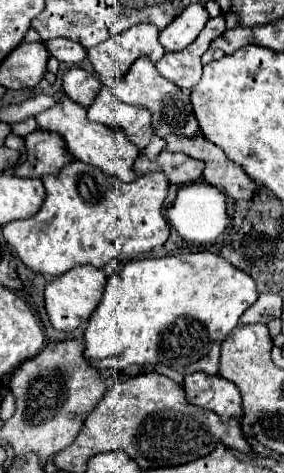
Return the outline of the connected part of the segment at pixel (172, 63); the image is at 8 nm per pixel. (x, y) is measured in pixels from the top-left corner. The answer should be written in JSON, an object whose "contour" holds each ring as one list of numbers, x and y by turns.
{"contour":[[223,16,209,18,205,28,201,30,197,42,193,46,187,46,181,52,165,52,163,58,155,64,157,70,171,82,175,82,179,88,193,88,201,80,201,56,209,48,209,42,217,38,217,34,225,32,225,20]]}

